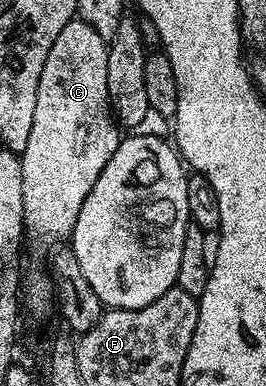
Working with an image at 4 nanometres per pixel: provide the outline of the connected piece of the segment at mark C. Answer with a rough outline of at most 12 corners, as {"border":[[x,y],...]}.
{"border":[[56,35],[20,154],[22,224],[69,238],[120,140],[107,41]]}

